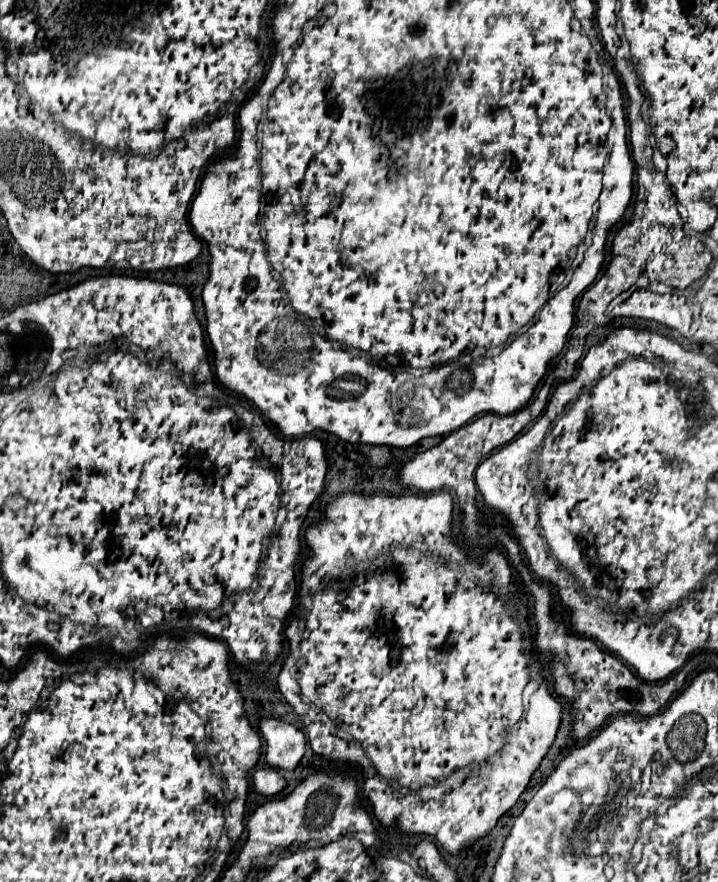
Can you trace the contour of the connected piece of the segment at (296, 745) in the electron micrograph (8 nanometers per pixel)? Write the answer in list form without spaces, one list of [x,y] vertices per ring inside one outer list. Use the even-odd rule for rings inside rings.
[[[260,721],[260,733],[266,741],[268,765],[284,771],[292,771],[304,755],[304,733],[284,721]]]

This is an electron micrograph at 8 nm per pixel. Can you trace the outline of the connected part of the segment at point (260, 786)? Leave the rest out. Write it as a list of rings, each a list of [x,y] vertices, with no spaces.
[[[256,771],[254,773],[254,787],[262,795],[278,795],[286,787],[286,779],[280,777],[278,771]]]

